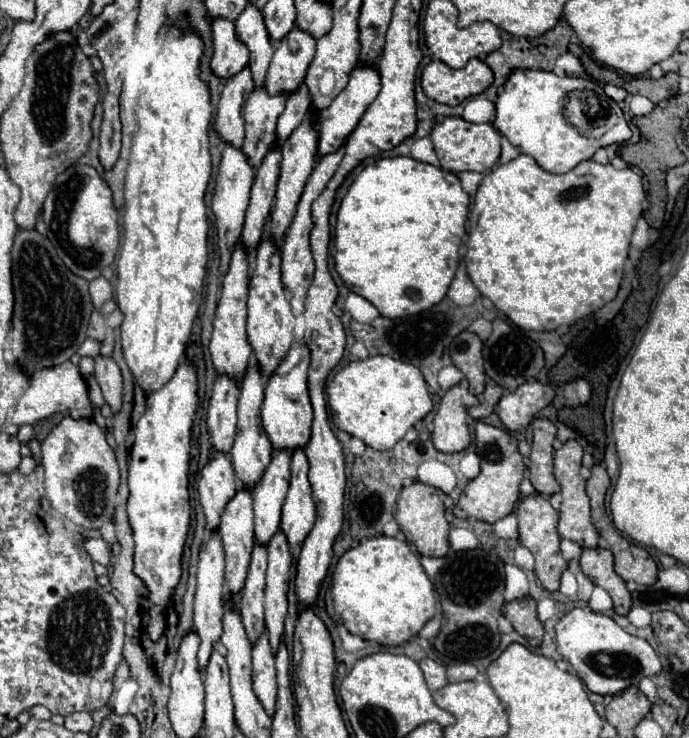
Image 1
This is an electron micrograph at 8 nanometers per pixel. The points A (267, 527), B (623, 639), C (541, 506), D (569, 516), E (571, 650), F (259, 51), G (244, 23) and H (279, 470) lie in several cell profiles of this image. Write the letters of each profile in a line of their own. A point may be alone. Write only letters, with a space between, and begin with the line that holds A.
A H
B E
C
D
F G

